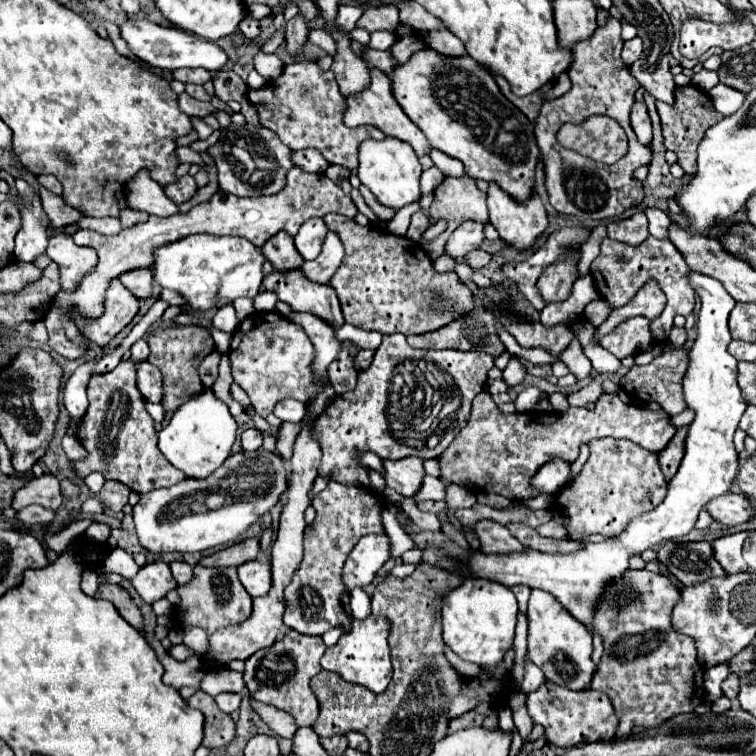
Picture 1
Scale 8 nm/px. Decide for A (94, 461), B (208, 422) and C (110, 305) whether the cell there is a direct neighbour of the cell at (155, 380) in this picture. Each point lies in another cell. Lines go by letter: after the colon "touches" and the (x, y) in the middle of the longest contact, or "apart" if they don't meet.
A: touches (136, 381)
B: apart
C: apart

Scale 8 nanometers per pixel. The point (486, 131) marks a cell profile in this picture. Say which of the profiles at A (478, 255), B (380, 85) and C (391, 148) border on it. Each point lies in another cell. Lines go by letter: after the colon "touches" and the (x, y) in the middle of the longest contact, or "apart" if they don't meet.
A: apart
B: touches (407, 115)
C: apart

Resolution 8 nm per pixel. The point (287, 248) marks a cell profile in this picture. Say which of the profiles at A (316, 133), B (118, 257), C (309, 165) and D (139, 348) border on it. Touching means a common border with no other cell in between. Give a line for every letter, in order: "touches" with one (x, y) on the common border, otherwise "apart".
A: apart
B: touches (276, 233)
C: apart
D: apart

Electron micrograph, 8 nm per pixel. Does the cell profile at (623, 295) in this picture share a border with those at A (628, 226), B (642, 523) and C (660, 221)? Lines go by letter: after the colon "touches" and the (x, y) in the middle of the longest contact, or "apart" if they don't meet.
A: touches (628, 243)
B: touches (688, 281)
C: touches (658, 239)

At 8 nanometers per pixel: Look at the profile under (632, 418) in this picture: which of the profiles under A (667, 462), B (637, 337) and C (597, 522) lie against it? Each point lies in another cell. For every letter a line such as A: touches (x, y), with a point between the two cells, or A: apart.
A: touches (669, 441)
B: apart
C: touches (624, 438)

